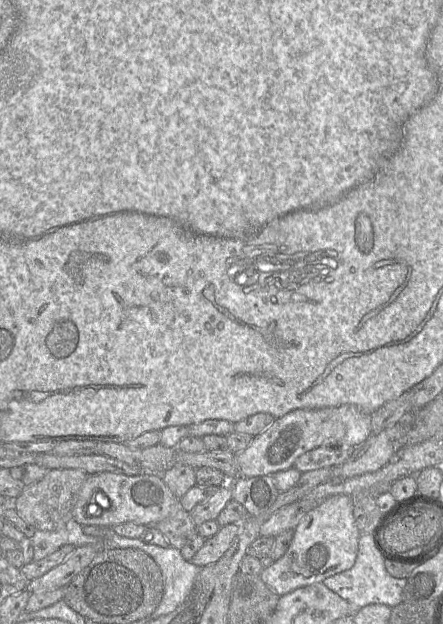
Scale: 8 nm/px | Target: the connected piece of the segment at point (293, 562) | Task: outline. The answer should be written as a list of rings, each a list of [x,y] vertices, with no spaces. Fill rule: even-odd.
[[[333,495],[310,510],[294,529],[292,542],[286,553],[270,566],[264,567],[260,577],[278,596],[350,569],[357,557],[361,536],[353,515],[354,497]]]

